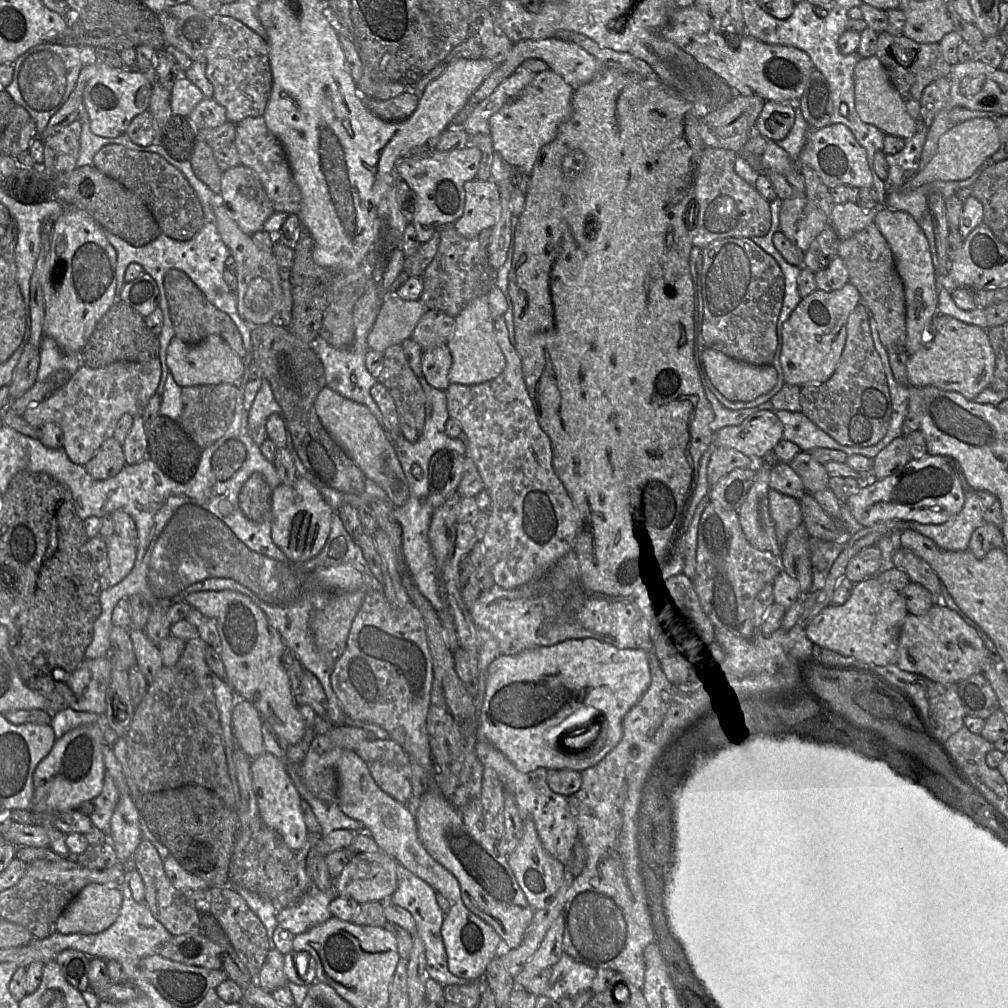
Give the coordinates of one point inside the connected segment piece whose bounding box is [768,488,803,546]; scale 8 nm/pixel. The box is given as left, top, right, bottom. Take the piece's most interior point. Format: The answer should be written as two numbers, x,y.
785,511

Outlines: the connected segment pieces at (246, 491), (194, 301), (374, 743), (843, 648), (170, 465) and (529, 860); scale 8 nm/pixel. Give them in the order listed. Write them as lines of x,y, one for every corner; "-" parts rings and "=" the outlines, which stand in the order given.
255,472
242,486
238,505
245,517
253,522
262,522
271,512
272,490
262,474
=
171,269
164,276
164,287
175,336
185,343
198,344
211,335
222,338
242,359
247,351
235,323
223,311
212,305
197,285
181,270
=
391,739
365,740
354,752
364,761
377,786
407,805
412,794
412,759
=
871,577
854,584
844,604
826,607
804,630
814,645
865,664
886,666
897,662
899,637
907,614
899,591
=
160,415
147,428
147,456
172,481
183,484
195,475
202,449
183,431
178,421
=
531,819
523,820
523,835
516,849
508,856
508,863
528,903
536,911
554,899
565,877
565,866
542,846
536,826

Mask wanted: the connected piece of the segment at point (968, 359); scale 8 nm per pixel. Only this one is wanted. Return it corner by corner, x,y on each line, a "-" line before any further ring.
937,313
923,332
921,348
909,356
908,384
920,388
936,386
958,392
973,401
990,386
994,377
995,359
986,329

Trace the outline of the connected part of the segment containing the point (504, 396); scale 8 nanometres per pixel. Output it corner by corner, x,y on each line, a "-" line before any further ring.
503,317
494,320
495,338
505,358
504,371
495,379
476,384
450,384
445,391
449,418
455,420
468,437
466,454
475,463
485,489
491,497
488,524
481,539
485,561
495,585
506,590
544,576
570,550
576,537
578,513
552,465
552,448
548,436
540,428
529,397
520,356
509,340

